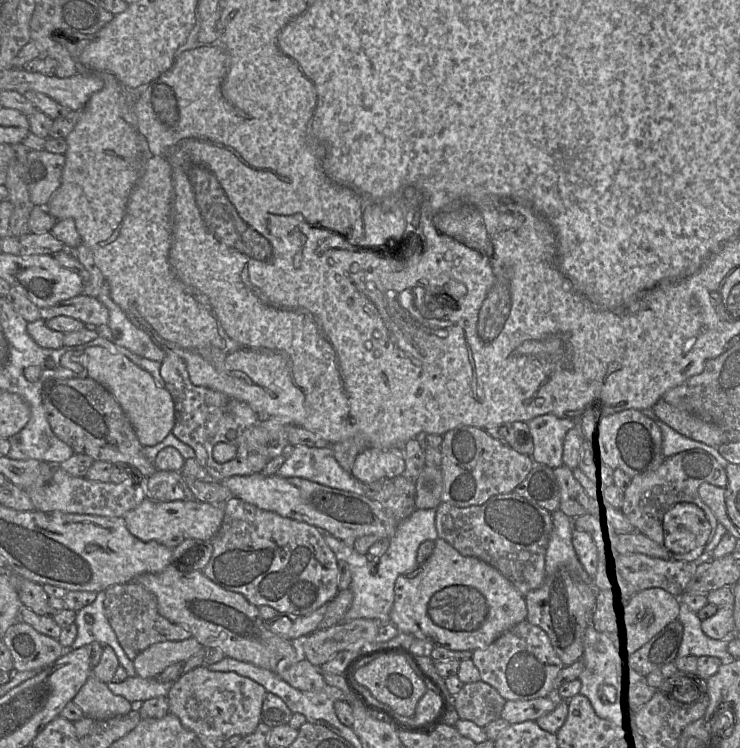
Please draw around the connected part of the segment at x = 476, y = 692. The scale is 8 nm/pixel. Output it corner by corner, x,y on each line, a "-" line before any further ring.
481,680
464,684
456,695
451,697
447,694
446,697
460,719
482,728
501,718
506,703
506,699
493,686

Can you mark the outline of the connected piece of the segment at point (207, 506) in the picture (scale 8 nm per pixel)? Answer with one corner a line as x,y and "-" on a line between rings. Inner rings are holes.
148,497
124,516
125,525
133,536
143,542
156,541
171,550
187,539
210,541
219,531
223,518
221,505
198,500
157,502

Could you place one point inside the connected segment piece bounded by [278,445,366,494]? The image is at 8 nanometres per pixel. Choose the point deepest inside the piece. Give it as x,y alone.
319,465

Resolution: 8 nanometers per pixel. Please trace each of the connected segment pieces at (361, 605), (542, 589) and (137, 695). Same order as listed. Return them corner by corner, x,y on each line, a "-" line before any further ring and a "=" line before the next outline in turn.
416,509
408,518
398,522
394,534
390,538
387,551
378,559
368,559
358,553
352,545
346,544
328,532
323,537
334,552
338,561
345,561
350,568
352,581
350,589
353,593
352,604
341,622
350,622
358,618
367,618
379,623
390,622
390,612
394,604
394,584
398,576
410,574
419,568
416,561
419,545
438,538
435,526
436,509
=
559,571
556,576
547,576
539,588
524,596
527,606
526,621
546,632
564,666
582,659
583,637
590,625
595,597
596,590
591,584
590,576
588,582
585,582
568,571
=
138,675
127,677
123,682
106,683
109,690
115,694
124,697
133,704
133,708
143,701
167,697
172,683
161,682
156,678
141,678

